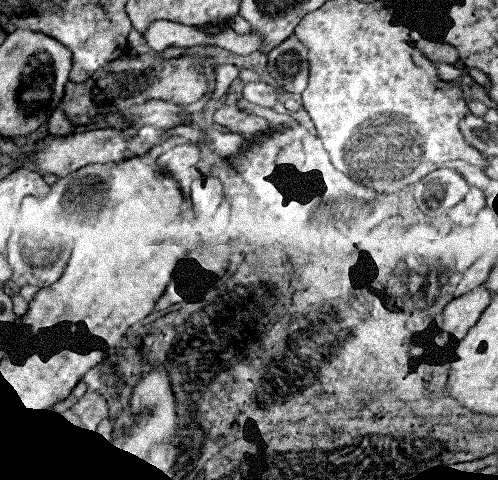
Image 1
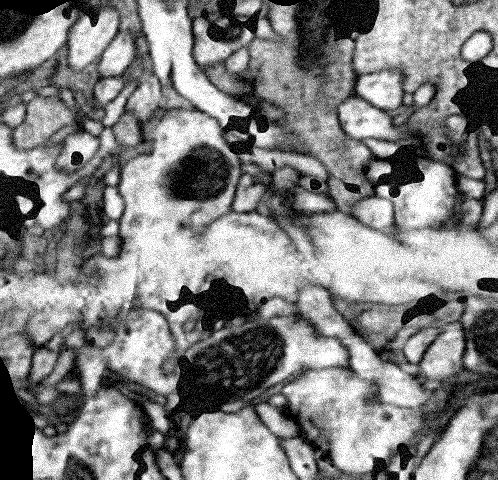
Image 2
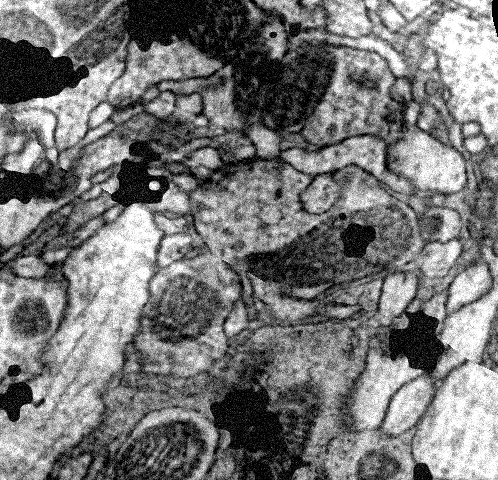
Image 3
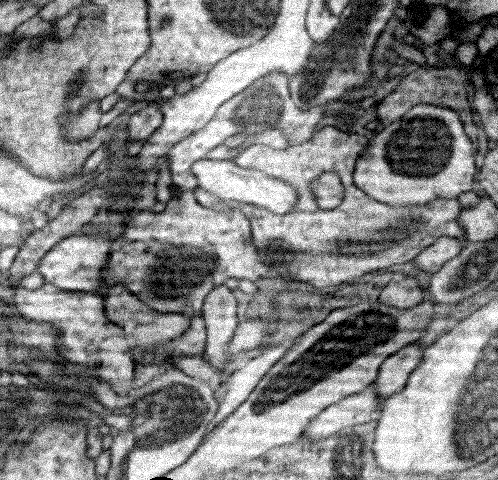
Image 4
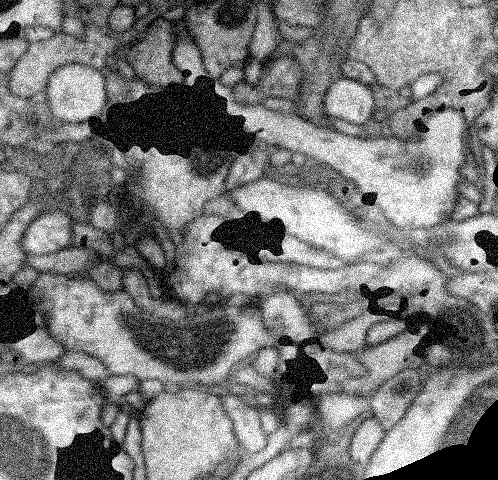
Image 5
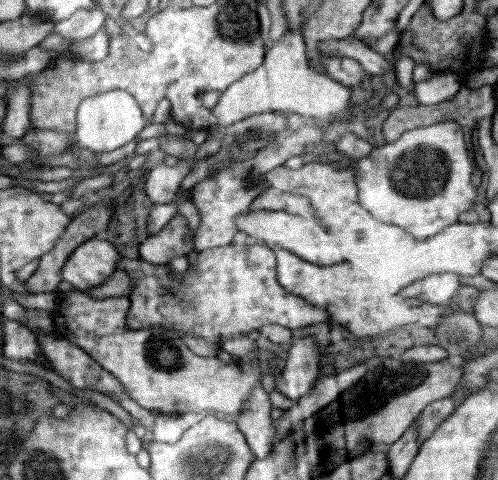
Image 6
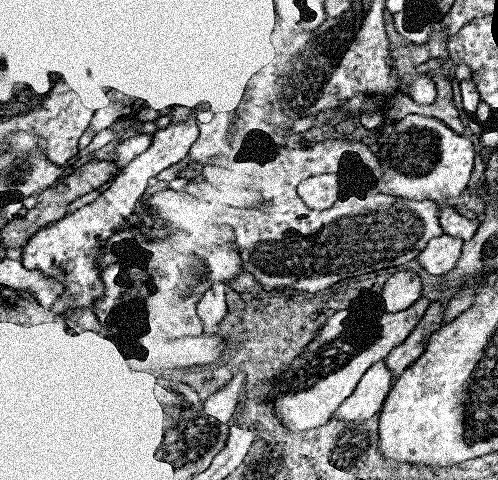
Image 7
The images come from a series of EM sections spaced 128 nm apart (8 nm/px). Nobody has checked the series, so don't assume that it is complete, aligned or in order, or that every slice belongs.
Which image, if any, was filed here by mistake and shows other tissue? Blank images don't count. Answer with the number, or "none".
none

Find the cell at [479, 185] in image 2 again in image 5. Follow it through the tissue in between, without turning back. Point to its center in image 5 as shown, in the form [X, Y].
[467, 189]

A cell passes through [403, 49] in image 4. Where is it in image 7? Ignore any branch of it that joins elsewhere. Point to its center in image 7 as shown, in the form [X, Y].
[422, 88]

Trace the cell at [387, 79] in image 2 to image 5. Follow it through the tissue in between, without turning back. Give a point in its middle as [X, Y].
[360, 72]

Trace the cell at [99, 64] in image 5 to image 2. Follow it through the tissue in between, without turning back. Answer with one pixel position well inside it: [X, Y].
[46, 115]

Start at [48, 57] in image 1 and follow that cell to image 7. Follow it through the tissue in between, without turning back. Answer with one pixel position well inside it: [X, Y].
[24, 171]

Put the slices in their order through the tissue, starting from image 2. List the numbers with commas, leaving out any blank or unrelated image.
2, 5, 6, 4, 7, 3, 1

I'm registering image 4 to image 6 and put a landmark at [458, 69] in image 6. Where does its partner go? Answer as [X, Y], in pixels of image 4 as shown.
[455, 41]

